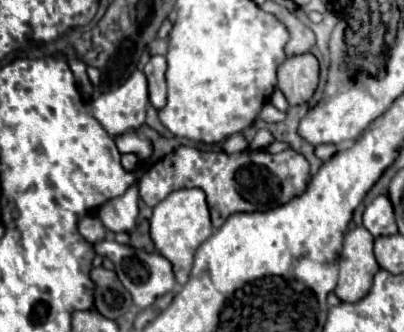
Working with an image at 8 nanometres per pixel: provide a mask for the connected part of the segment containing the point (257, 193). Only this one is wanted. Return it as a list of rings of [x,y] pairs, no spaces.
[[[178,147],[142,175],[138,189],[140,199],[148,207],[156,207],[170,191],[198,187],[206,193],[212,227],[218,229],[232,213],[256,213],[286,205],[288,201],[292,201],[292,197],[304,193],[308,175],[308,159],[294,149],[286,149],[276,155],[266,151],[242,151],[228,155],[224,151],[216,153],[200,151],[194,147]]]

